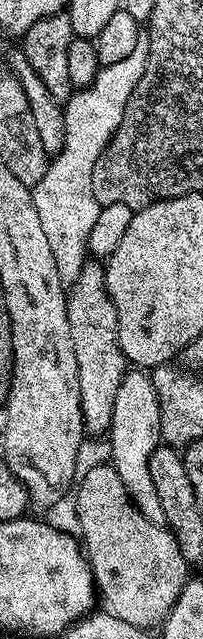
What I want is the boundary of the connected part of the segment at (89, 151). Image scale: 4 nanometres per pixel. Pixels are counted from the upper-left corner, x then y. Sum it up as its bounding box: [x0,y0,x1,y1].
[32,34,150,286]

